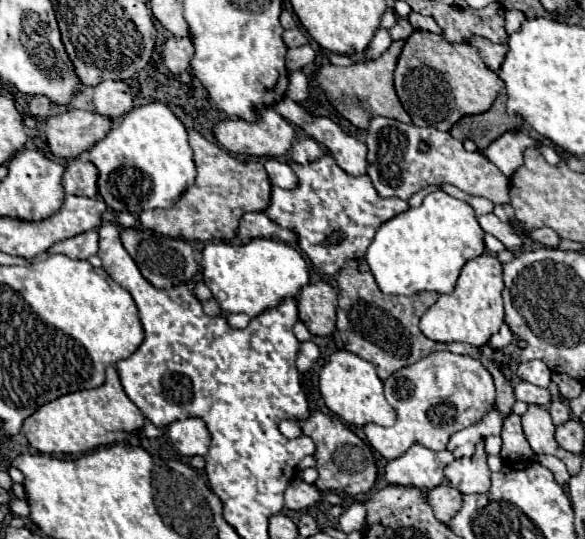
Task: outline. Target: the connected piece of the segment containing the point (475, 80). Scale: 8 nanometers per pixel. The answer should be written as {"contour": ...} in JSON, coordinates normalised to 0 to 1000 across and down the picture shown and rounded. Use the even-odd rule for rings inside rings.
{"contour":[[[726,56],[703,63],[675,126],[675,171],[706,230],[740,234],[757,245],[771,241],[791,215],[832,208],[856,167],[860,148],[826,119],[815,89],[798,78],[761,78],[750,63]]]}

